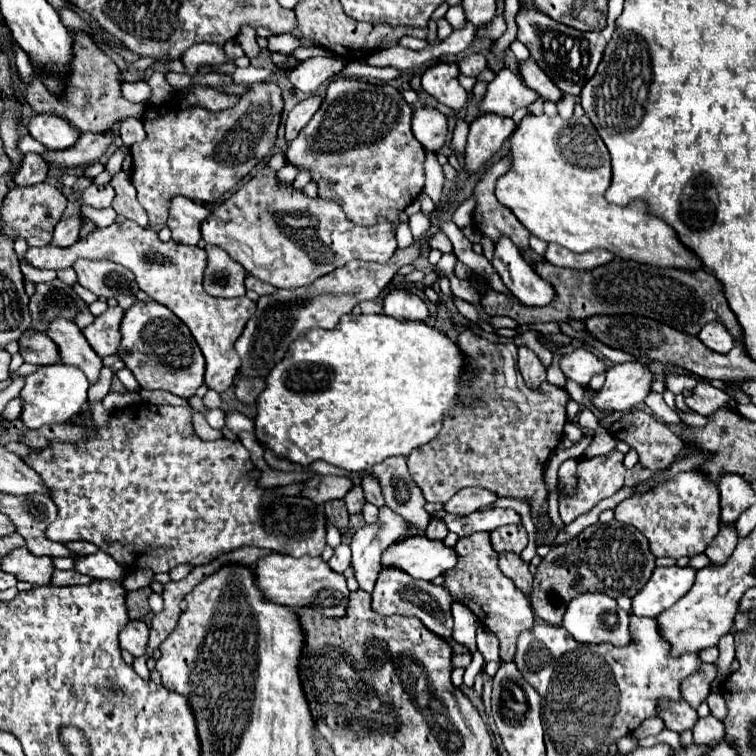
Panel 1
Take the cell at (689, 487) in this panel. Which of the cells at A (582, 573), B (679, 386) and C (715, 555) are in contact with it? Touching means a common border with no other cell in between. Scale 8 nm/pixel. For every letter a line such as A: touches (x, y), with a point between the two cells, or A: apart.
A: touches (645, 537)
B: apart
C: touches (712, 539)

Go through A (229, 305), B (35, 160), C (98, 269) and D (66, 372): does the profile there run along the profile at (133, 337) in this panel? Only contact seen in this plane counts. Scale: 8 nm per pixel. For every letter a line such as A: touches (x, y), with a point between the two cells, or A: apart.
A: touches (188, 330)
B: apart
C: touches (131, 304)
D: apart

